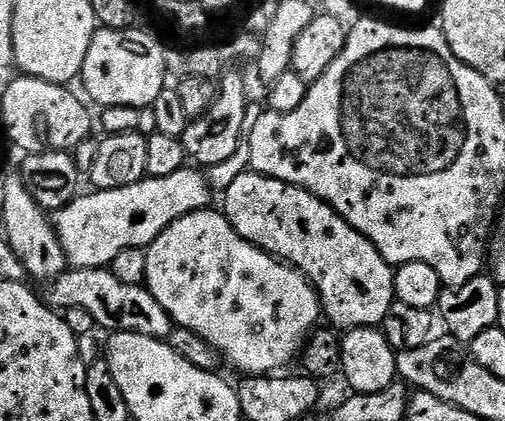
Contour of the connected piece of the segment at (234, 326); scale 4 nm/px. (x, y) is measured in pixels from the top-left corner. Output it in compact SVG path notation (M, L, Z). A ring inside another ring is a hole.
M206 209L204 211L196 211L190 215L184 215L181 219L176 219L167 229L163 229L163 233L159 233L159 237L150 243L145 256L147 257L147 273L145 274L144 286L155 297L155 301L159 301L159 305L163 305L163 309L169 314L170 319L178 327L186 327L195 333L199 333L199 337L207 337L207 341L215 350L223 353L223 359L226 364L230 363L240 374L245 377L255 375L267 375L270 373L280 372L289 362L296 360L300 356L306 342L307 336L318 326L317 322L322 322L323 308L321 300L314 289L313 284L301 274L295 267L289 266L288 263L272 256L268 251L261 250L260 247L253 246L248 243L239 232L229 223L224 214L220 210Z

